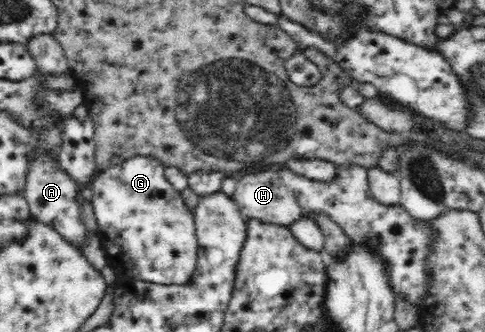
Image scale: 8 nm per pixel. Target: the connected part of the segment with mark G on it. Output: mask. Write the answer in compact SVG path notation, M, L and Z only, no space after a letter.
M132 156L124 163L99 171L90 186L93 189L91 204L98 224L97 231L104 243L116 245L118 255L110 257L110 265L118 273L136 280L172 285L188 283L197 266L198 242L193 210L188 209L180 191L176 191L165 178L166 166L150 156Z

